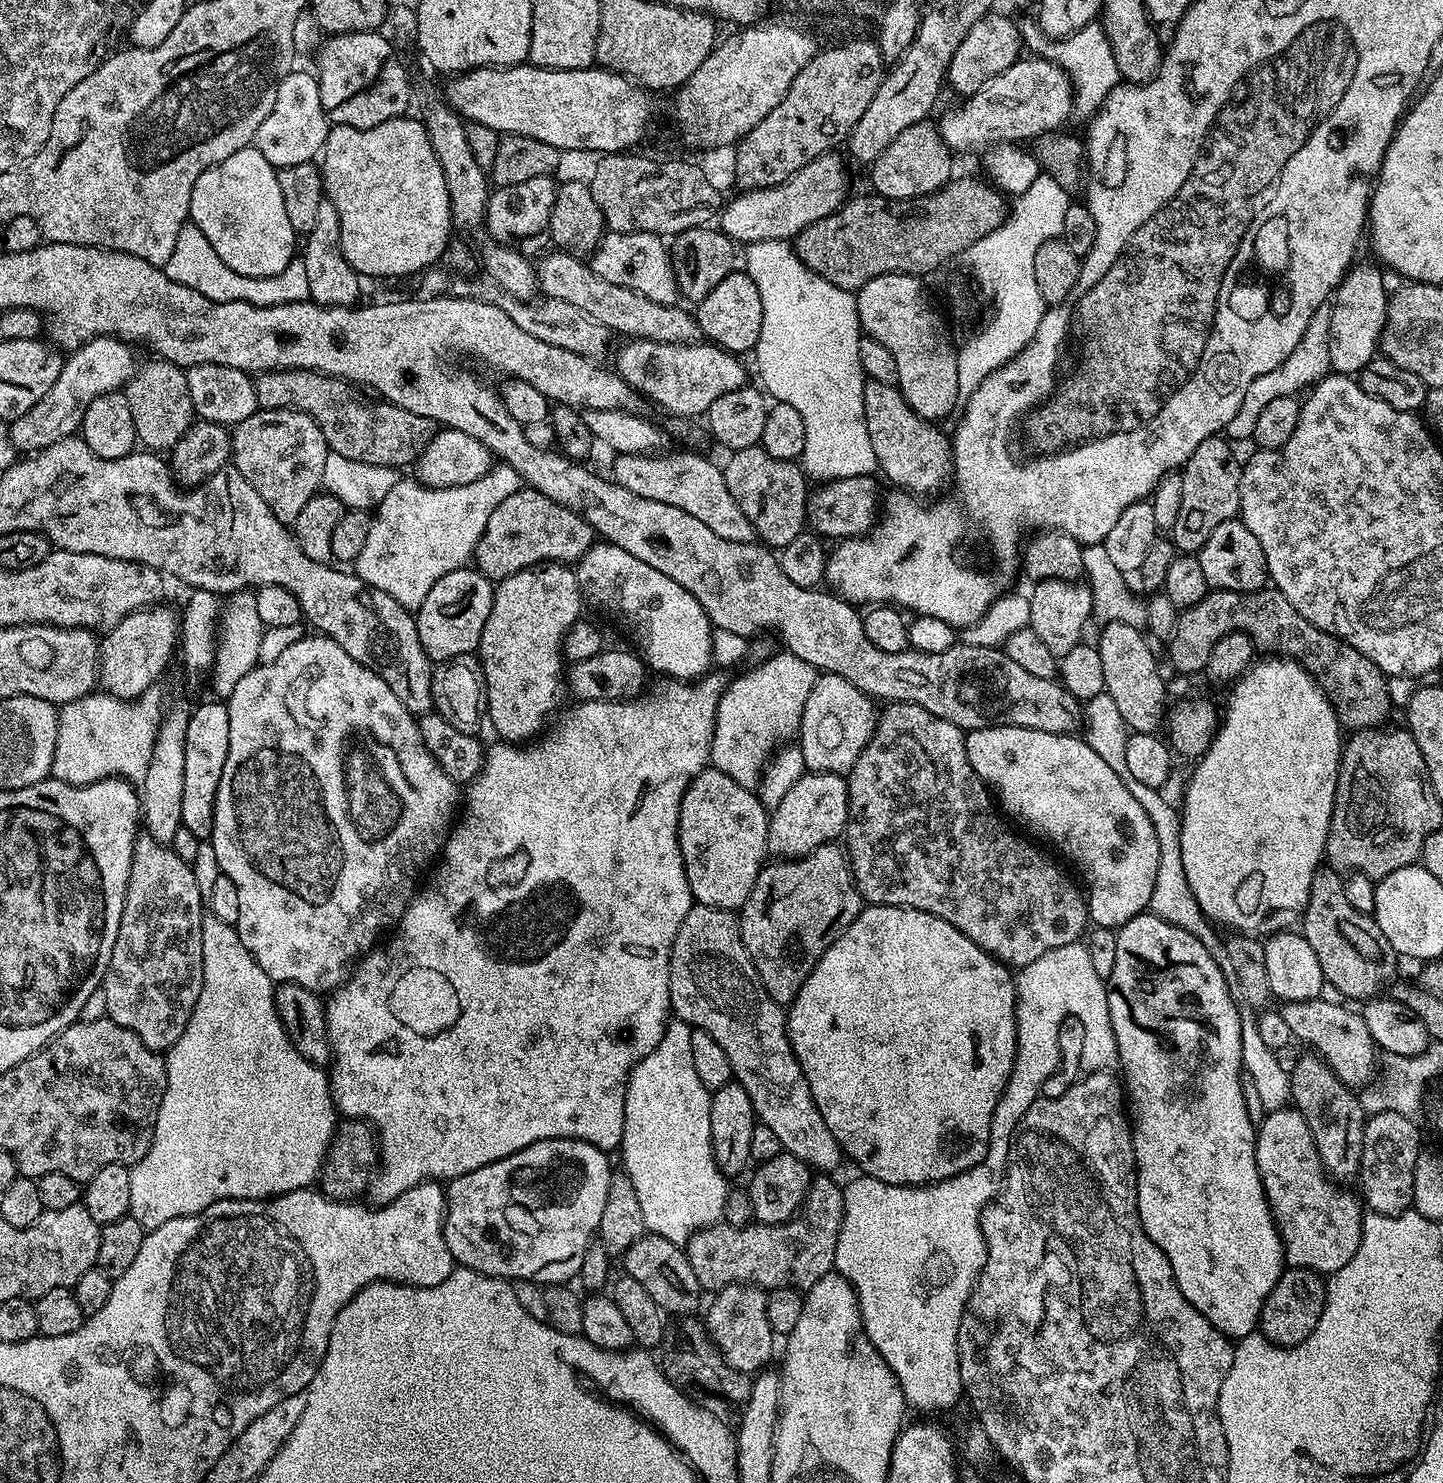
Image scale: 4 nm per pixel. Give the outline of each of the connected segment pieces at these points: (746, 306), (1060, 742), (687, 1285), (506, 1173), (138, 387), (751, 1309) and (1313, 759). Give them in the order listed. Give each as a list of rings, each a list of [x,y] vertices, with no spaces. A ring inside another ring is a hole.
[[[744,270],[732,271],[729,276],[722,278],[722,282],[718,282],[718,286],[714,286],[714,290],[710,290],[710,294],[706,294],[706,298],[699,300],[694,315],[701,333],[716,347],[733,354],[751,353],[762,330],[762,298],[758,295],[758,286],[754,286],[754,278],[750,278]]]
[[[998,724],[994,728],[968,732],[964,745],[970,766],[974,766],[978,778],[994,793],[999,807],[1013,821],[1016,819],[1021,829],[1029,828],[1033,837],[1049,840],[1066,859],[1076,863],[1088,883],[1086,899],[1093,925],[1119,929],[1120,924],[1134,919],[1143,908],[1145,911],[1151,905],[1156,889],[1154,878],[1162,875],[1158,866],[1158,828],[1152,825],[1150,813],[1138,806],[1138,798],[1126,790],[1122,778],[1118,778],[1079,735]]]
[[[645,1234],[639,1236],[623,1252],[622,1260],[624,1260],[623,1271],[650,1293],[650,1298],[658,1302],[664,1313],[672,1315],[673,1312],[676,1316],[684,1316],[699,1306],[702,1289],[698,1278],[694,1278],[694,1270],[690,1270],[687,1251],[681,1245],[661,1236]]]
[[[539,1140],[498,1162],[490,1162],[478,1170],[470,1170],[470,1174],[462,1174],[458,1178],[447,1181],[446,1203],[444,1206],[444,1237],[446,1246],[450,1250],[453,1261],[465,1268],[473,1268],[486,1278],[499,1278],[509,1282],[518,1280],[535,1280],[541,1286],[550,1284],[563,1284],[579,1277],[582,1260],[586,1255],[587,1247],[592,1240],[597,1239],[600,1223],[602,1222],[602,1209],[606,1207],[606,1194],[610,1194],[610,1182],[614,1169],[609,1153],[596,1148],[590,1142],[581,1140]]]
[[[152,358],[149,364],[141,363],[122,391],[126,402],[130,402],[136,439],[141,445],[145,444],[145,449],[171,450],[194,422],[187,371],[170,360]]]
[[[745,1282],[727,1284],[713,1296],[716,1297],[708,1308],[708,1320],[706,1319],[706,1327],[712,1333],[712,1341],[734,1370],[749,1374],[759,1373],[767,1365],[764,1363],[772,1356],[772,1340],[774,1341],[770,1318],[766,1318],[768,1292],[757,1288],[751,1282]]]
[[[1264,658],[1264,661],[1253,663],[1252,667],[1231,685],[1230,691],[1232,693],[1228,696],[1228,705],[1222,708],[1222,719],[1219,721],[1219,728],[1216,731],[1216,736],[1212,740],[1212,744],[1205,750],[1203,756],[1195,761],[1196,769],[1192,772],[1192,777],[1188,780],[1188,789],[1184,792],[1184,808],[1180,812],[1180,845],[1182,846],[1182,862],[1179,867],[1184,871],[1184,876],[1188,879],[1188,886],[1190,895],[1198,898],[1198,906],[1208,915],[1209,920],[1217,926],[1225,924],[1233,933],[1243,934],[1245,936],[1253,936],[1257,938],[1268,938],[1273,933],[1283,932],[1291,929],[1292,924],[1297,923],[1298,917],[1303,913],[1305,906],[1308,904],[1310,898],[1310,888],[1312,886],[1312,879],[1316,873],[1316,869],[1321,867],[1322,861],[1326,856],[1326,849],[1328,846],[1328,831],[1332,829],[1332,811],[1336,805],[1336,787],[1338,786],[1338,774],[1340,773],[1340,758],[1342,755],[1342,736],[1340,740],[1340,731],[1342,725],[1340,719],[1336,716],[1336,712],[1332,708],[1332,703],[1325,696],[1323,687],[1314,679],[1314,677],[1306,671],[1304,667],[1297,660],[1290,660],[1287,658]],[[1268,836],[1276,836],[1276,844],[1271,844],[1268,841]]]

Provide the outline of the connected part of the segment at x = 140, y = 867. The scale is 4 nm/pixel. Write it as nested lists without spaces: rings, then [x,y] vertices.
[[[146,834],[137,835],[130,862],[130,878],[124,895],[122,918],[118,926],[116,941],[109,954],[108,965],[103,969],[102,987],[106,994],[107,1019],[118,1022],[118,1026],[138,1034],[138,1038],[142,1038],[144,1045],[152,1052],[167,1053],[168,1049],[174,1046],[174,1042],[178,1042],[178,1038],[182,1038],[182,1030],[186,1030],[186,1022],[190,1022],[194,1002],[198,1002],[198,994],[202,994],[202,922],[205,915],[206,901],[200,897],[198,882],[192,873],[192,865],[182,862],[182,858],[178,858],[178,854],[172,847],[160,844]]]

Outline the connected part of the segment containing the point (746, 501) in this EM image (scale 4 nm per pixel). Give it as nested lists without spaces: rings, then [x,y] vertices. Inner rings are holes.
[[[759,446],[738,448],[731,453],[728,461],[723,461],[724,477],[734,502],[750,518],[757,537],[768,548],[785,548],[800,532],[805,531],[808,519],[808,494],[810,481],[804,474],[803,467],[797,461],[773,458]]]

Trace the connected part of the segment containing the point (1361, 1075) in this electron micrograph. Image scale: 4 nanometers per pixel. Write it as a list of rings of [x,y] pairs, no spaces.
[[[1324,999],[1281,1003],[1278,1011],[1282,1018],[1286,1018],[1286,1026],[1290,1026],[1293,1037],[1309,1044],[1312,1047],[1309,1049],[1321,1060],[1325,1060],[1349,1090],[1363,1090],[1373,1083],[1378,1075],[1378,1049],[1374,1038],[1370,1038],[1370,1030],[1366,1030],[1366,1022],[1359,1011],[1351,1012],[1340,1004],[1331,1004]]]

